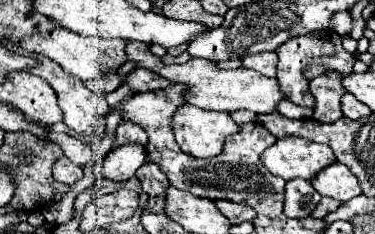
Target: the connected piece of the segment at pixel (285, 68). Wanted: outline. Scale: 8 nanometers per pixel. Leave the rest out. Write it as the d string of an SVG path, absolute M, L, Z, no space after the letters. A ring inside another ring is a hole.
M334 30L312 32L312 34L306 34L306 36L298 36L294 40L286 40L280 48L276 48L276 54L278 54L278 76L276 76L276 80L280 84L280 90L284 92L284 96L290 102L294 102L298 106L308 106L308 108L314 108L314 98L308 90L308 80L302 76L304 66L324 64L330 70L344 72L344 74L350 74L352 66L354 66L352 54L342 48L342 36L336 34Z

